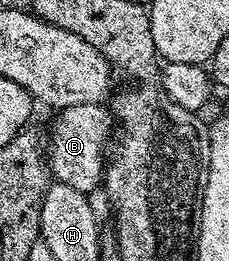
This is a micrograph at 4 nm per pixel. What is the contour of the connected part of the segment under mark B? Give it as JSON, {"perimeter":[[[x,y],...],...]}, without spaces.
{"perimeter":[[[68,103],[61,108],[62,111],[50,123],[50,139],[48,135],[48,146],[44,154],[49,166],[51,176],[57,182],[64,185],[70,185],[76,190],[85,193],[96,192],[96,183],[98,181],[98,150],[102,146],[103,135],[106,135],[107,129],[112,126],[112,115],[109,110],[105,111],[102,103]]]}

